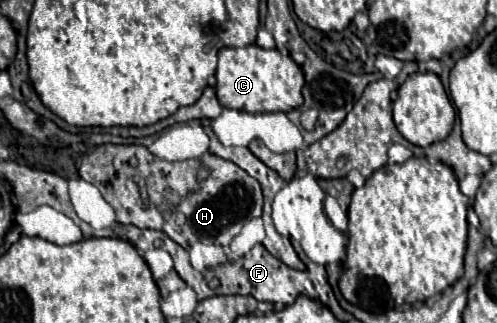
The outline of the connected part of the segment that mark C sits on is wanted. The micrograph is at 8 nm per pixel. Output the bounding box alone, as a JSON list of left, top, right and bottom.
[216,44,304,112]

